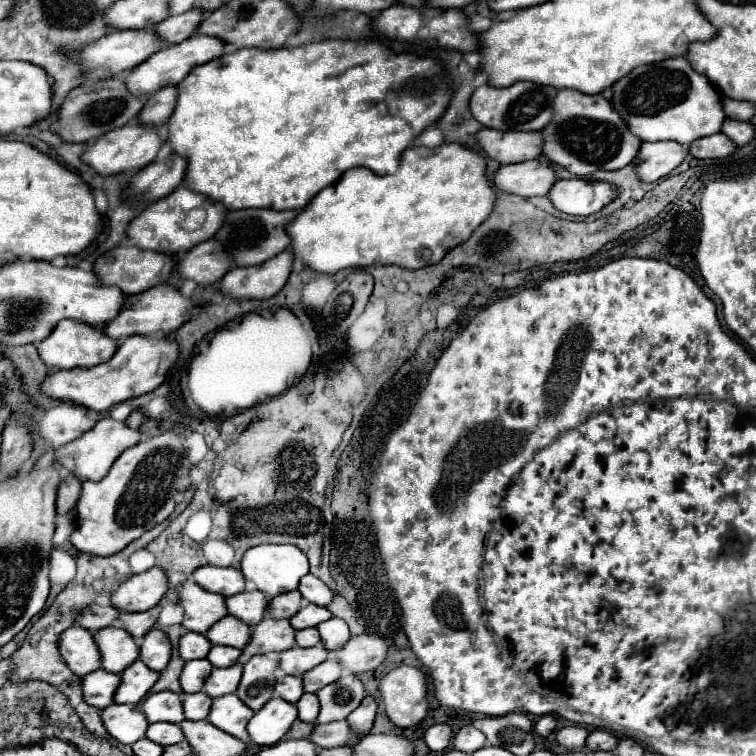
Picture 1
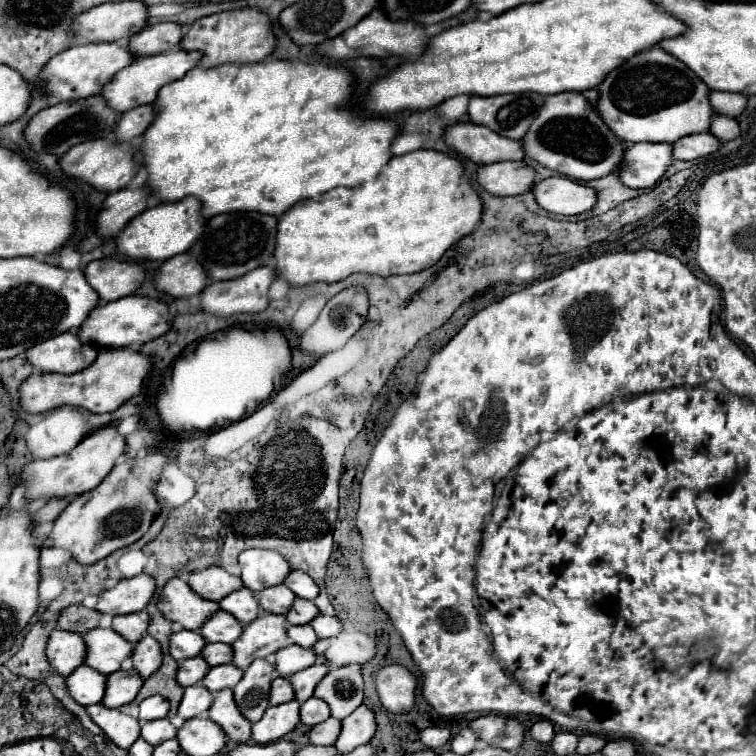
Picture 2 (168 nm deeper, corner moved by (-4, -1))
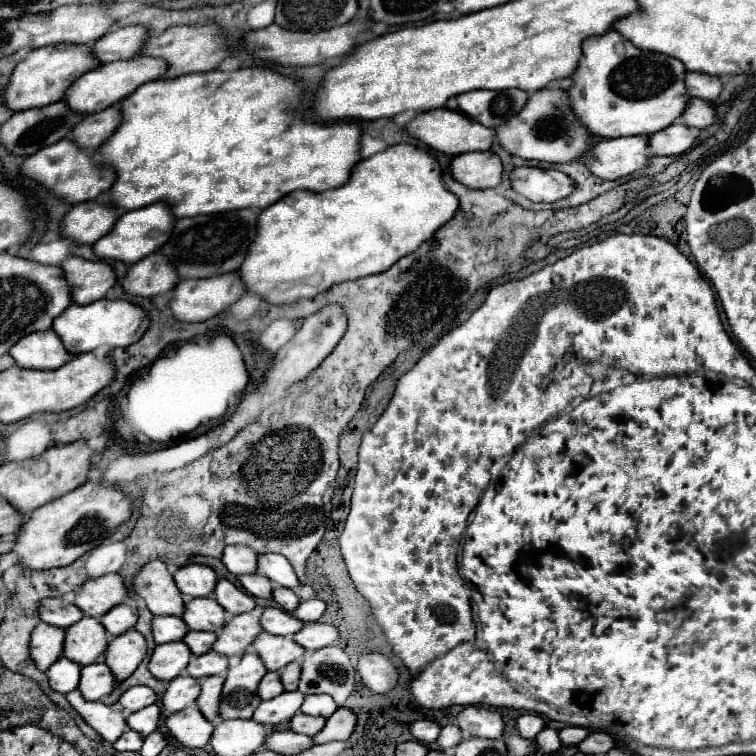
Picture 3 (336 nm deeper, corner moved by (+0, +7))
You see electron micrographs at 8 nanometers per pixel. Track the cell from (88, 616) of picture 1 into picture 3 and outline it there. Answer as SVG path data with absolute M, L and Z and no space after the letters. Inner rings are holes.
M44 599L40 603L40 619L44 623L56 625L56 627L70 627L72 623L80 621L84 617L84 613L76 607L76 605L66 605L64 599Z

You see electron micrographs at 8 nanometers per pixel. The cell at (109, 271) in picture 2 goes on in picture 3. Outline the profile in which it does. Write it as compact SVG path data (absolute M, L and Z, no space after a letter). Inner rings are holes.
M70 257L64 261L62 269L72 287L72 301L78 305L104 299L106 293L116 285L114 269L102 259L88 261L82 257Z

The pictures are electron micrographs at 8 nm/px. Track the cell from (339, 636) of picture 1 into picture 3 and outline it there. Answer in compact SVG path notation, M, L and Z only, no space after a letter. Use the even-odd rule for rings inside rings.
M310 599L310 601L300 603L300 607L294 611L294 617L298 617L304 623L314 623L314 621L318 621L322 617L324 609L326 609L326 603L324 601Z

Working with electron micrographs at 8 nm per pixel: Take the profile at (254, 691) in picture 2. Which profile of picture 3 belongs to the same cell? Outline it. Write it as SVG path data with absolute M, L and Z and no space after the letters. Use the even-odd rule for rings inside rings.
M246 653L242 661L236 667L228 669L228 679L222 689L222 701L220 701L220 717L222 719L252 719L254 709L260 705L258 695L258 683L266 675L266 667L262 659L256 653Z

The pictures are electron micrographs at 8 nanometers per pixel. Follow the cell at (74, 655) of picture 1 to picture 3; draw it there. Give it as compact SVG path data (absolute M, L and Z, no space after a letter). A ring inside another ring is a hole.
M40 623L34 629L34 635L30 639L30 653L38 669L48 671L50 665L60 659L64 637L66 637L66 631L62 627Z

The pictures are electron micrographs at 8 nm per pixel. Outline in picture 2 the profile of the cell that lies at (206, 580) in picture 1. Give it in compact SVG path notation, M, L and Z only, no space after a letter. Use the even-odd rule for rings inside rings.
M208 567L208 569L202 569L202 571L190 573L188 585L194 593L202 595L208 601L216 601L216 603L222 597L226 597L228 593L242 589L240 577L234 577L220 567Z

